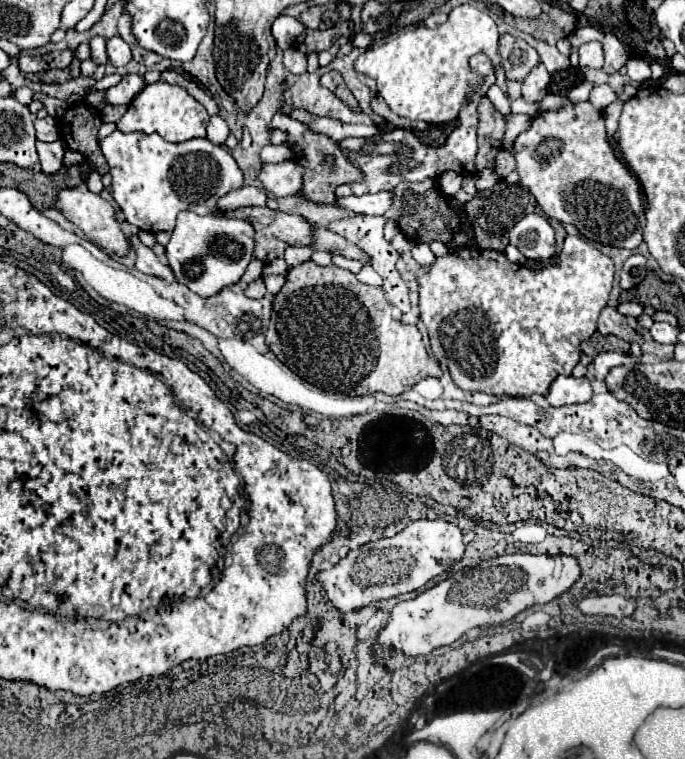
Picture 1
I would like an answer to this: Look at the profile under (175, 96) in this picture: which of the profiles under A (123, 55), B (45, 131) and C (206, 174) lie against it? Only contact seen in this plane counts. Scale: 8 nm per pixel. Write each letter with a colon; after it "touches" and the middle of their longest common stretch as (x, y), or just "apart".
A: apart
B: apart
C: touches (160, 135)

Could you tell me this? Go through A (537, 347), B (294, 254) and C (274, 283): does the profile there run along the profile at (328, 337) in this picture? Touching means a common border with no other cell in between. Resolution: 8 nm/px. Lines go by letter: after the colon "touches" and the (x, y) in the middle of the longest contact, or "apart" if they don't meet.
A: touches (436, 360)
B: touches (300, 263)
C: touches (281, 286)

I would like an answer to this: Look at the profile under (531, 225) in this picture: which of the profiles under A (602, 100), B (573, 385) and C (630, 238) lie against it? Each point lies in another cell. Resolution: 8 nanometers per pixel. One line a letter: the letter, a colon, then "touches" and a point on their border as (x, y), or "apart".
A: apart
B: apart
C: touches (546, 216)

